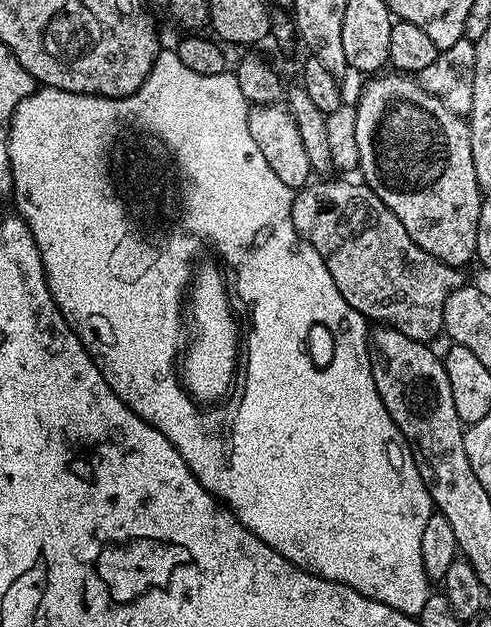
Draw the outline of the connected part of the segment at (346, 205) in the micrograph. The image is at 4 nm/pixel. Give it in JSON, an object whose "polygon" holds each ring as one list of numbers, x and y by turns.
{"polygon":[[316,181,305,186,303,190,295,191,292,199,292,219,294,220,294,228,300,234,301,239,311,244,314,252,318,252,318,256,322,256,326,268,330,268,330,276,334,276,334,284,338,284,338,292,342,292,342,300,346,300,346,304,350,304,350,308,354,308,369,323,390,325,402,336,408,336,410,340,431,343,432,338,441,337,444,328,446,300,450,296,450,292,454,292,460,286,465,285,465,271,455,266,448,266,442,260,430,256,430,252,418,248,418,244,414,244,414,240,410,240,410,232,406,232,406,228,402,228,402,220,398,220,398,216,394,216,394,212,390,212,390,208,386,208,386,204,382,204,382,200,378,200,378,196,369,186,363,185,359,181,356,181,357,183]]}

